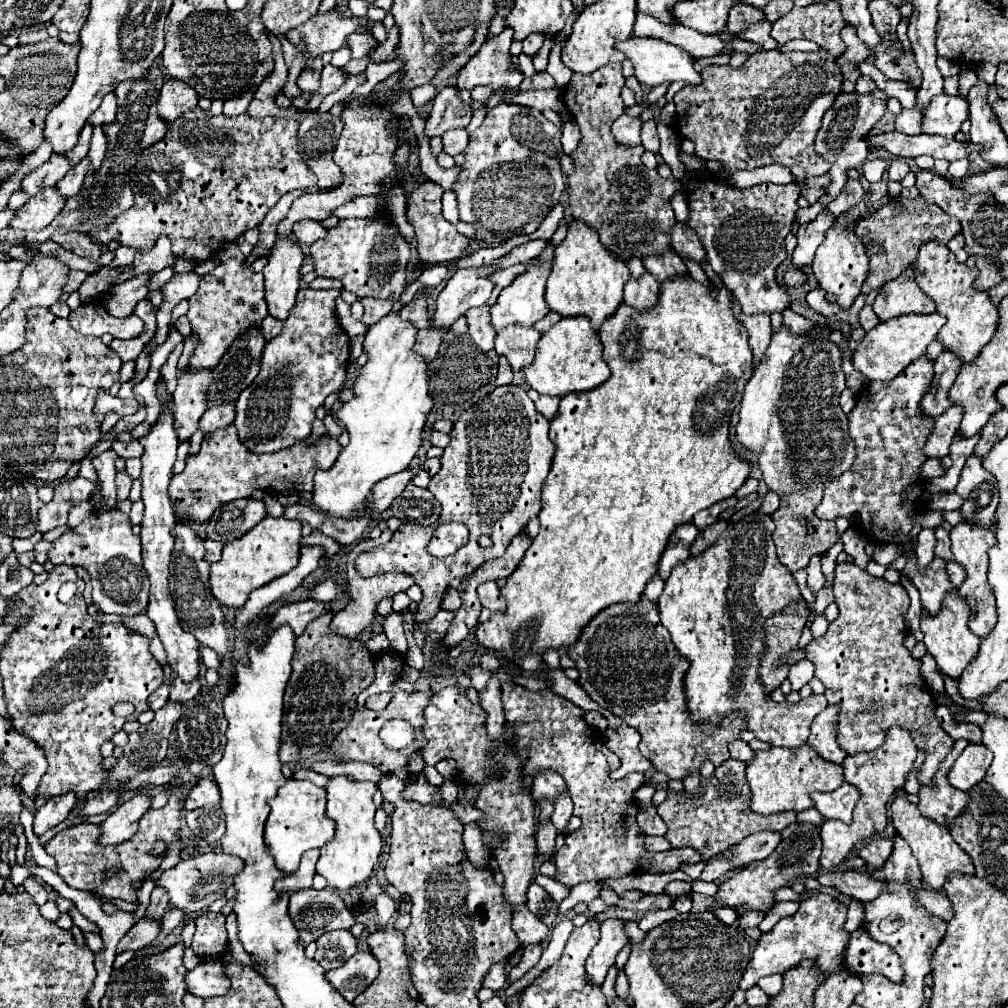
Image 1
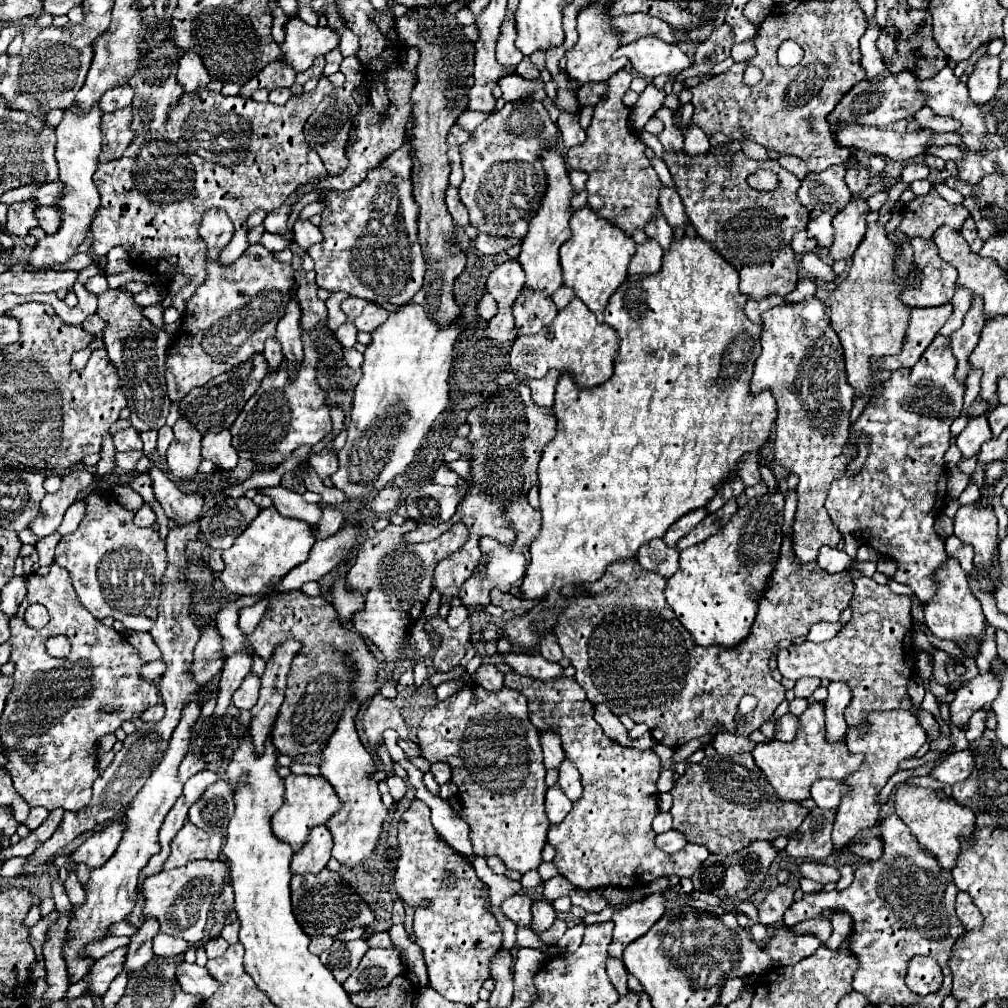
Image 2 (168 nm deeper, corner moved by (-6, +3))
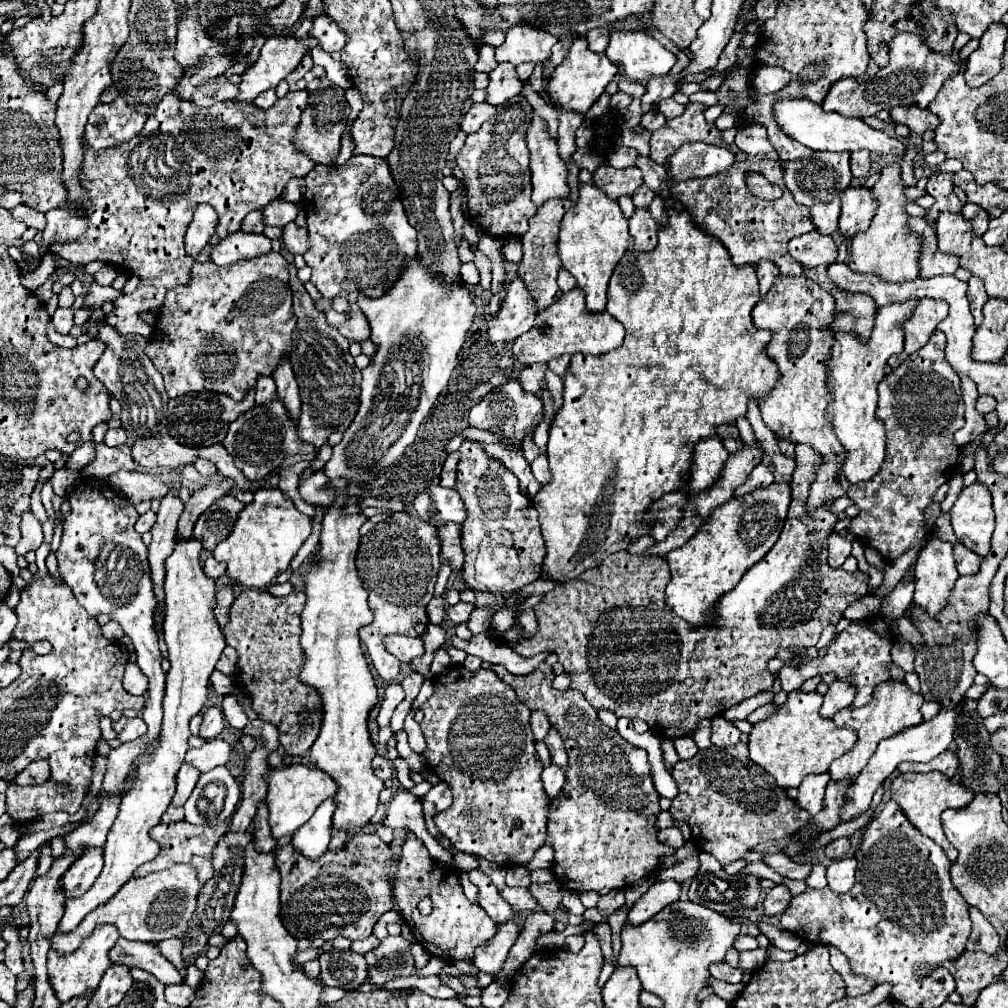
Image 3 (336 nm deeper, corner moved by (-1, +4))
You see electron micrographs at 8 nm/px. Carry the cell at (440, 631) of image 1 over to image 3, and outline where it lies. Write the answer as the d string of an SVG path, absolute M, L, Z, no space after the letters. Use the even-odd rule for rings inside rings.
M459 601L457 605L447 607L447 617L449 617L449 621L451 621L453 625L459 625L459 623L463 623L463 621L469 619L469 615L471 615L473 609L475 609L473 603L463 603L463 601Z

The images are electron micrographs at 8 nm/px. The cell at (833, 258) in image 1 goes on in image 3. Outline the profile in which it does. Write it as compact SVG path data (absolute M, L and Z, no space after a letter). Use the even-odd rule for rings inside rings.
M847 187L841 193L841 217L839 231L843 237L853 237L855 233L869 227L875 215L875 195L867 187Z

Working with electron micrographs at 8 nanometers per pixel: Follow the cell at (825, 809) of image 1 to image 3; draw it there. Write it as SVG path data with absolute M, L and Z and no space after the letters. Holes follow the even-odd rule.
M829 773L821 775L807 775L799 785L797 795L797 807L805 809L809 815L817 815L823 809L823 797L825 797L825 785L829 781Z

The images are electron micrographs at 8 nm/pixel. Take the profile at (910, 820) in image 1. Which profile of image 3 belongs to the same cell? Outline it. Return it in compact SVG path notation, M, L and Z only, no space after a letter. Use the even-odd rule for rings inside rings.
M931 771L931 773L901 773L899 777L895 777L891 781L891 797L901 805L903 813L907 813L907 817L911 819L911 823L927 837L931 837L937 845L943 847L943 851L947 853L949 861L957 859L957 849L947 841L943 827L941 827L941 813L945 809L959 809L965 807L967 803L971 803L973 799L973 791L967 787L961 787L961 783L953 783L951 779L947 779L943 773L939 771Z

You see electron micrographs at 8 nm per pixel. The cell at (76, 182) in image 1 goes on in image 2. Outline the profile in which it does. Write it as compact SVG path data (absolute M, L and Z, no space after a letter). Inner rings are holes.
M58 180L56 182L48 182L48 184L44 184L40 188L40 192L36 192L34 200L40 206L54 206L60 200L60 196L62 196L64 190L66 190L66 186L62 182L58 182Z

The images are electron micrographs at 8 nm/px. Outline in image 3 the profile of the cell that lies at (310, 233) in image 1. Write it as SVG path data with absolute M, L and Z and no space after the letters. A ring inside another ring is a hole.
M289 223L287 227L283 227L281 241L291 255L297 255L297 253L303 255L309 247L309 233L305 227L297 227L295 223Z

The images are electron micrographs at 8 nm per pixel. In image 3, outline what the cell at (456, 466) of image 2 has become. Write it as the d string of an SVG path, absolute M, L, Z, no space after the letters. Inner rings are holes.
M465 439L459 453L461 461L457 467L455 489L467 507L467 523L461 527L465 549L463 579L475 591L519 591L541 577L545 543L537 521L537 509L533 507L533 501L521 493L519 479L501 461L483 451L477 441ZM512 535L517 535L517 549L513 547Z

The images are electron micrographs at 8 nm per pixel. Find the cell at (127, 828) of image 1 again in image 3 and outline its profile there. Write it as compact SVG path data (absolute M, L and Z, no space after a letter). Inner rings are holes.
M89 847L83 857L79 857L61 877L59 885L65 893L67 899L71 897L81 897L85 895L87 887L93 885L93 881L97 879L99 871L103 867L103 849L99 847Z

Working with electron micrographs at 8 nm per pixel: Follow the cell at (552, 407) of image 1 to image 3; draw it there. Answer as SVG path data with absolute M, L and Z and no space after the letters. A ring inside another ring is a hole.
M533 363L525 367L519 375L519 383L527 393L539 393L539 383L545 377L545 365L543 363Z

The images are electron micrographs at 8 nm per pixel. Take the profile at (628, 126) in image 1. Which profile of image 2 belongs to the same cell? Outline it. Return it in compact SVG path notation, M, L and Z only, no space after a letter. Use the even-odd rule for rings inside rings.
M648 84L646 90L640 94L640 100L636 102L636 106L632 108L630 112L630 126L636 130L636 132L642 132L644 130L644 124L654 116L654 112L662 106L666 94L664 90L658 90L654 88L654 84Z

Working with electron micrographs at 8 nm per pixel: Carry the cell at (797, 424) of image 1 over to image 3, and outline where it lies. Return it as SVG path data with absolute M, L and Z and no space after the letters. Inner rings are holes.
M779 275L771 287L771 291L753 307L753 321L759 329L771 329L773 341L767 351L779 365L779 379L767 397L759 399L759 409L767 427L775 431L775 435L783 441L791 441L795 445L807 443L821 457L823 465L817 471L817 479L811 487L807 507L815 509L823 505L827 499L837 499L845 495L845 491L835 483L835 471L843 465L847 451L839 443L831 415L827 411L831 399L831 385L827 375L827 361L831 357L831 341L833 337L821 329L823 323L831 323L835 301L829 291L821 289L813 279L785 277Z

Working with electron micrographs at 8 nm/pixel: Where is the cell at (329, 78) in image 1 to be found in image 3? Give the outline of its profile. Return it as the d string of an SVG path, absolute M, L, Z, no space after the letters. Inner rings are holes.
M307 91L287 93L283 99L263 111L251 103L215 103L213 107L195 107L191 101L179 99L175 93L165 95L155 113L147 117L145 127L129 143L119 147L109 147L95 151L85 143L85 157L79 169L79 183L87 191L87 197L79 201L79 211L87 217L89 227L83 235L73 241L55 241L49 251L61 259L67 259L75 265L87 265L89 261L111 263L119 269L125 269L139 277L139 287L125 299L113 301L113 311L107 315L105 323L117 329L119 335L141 335L149 337L153 327L143 323L139 313L157 309L163 305L165 293L177 285L185 285L191 275L193 263L207 263L209 249L203 249L197 257L187 255L185 251L185 231L193 221L193 213L199 203L209 203L219 217L217 229L213 233L211 245L229 233L241 231L241 223L249 211L261 209L273 199L281 197L285 185L293 177L305 177L315 163L307 155L295 151L291 135L299 125L301 113L307 105Z

